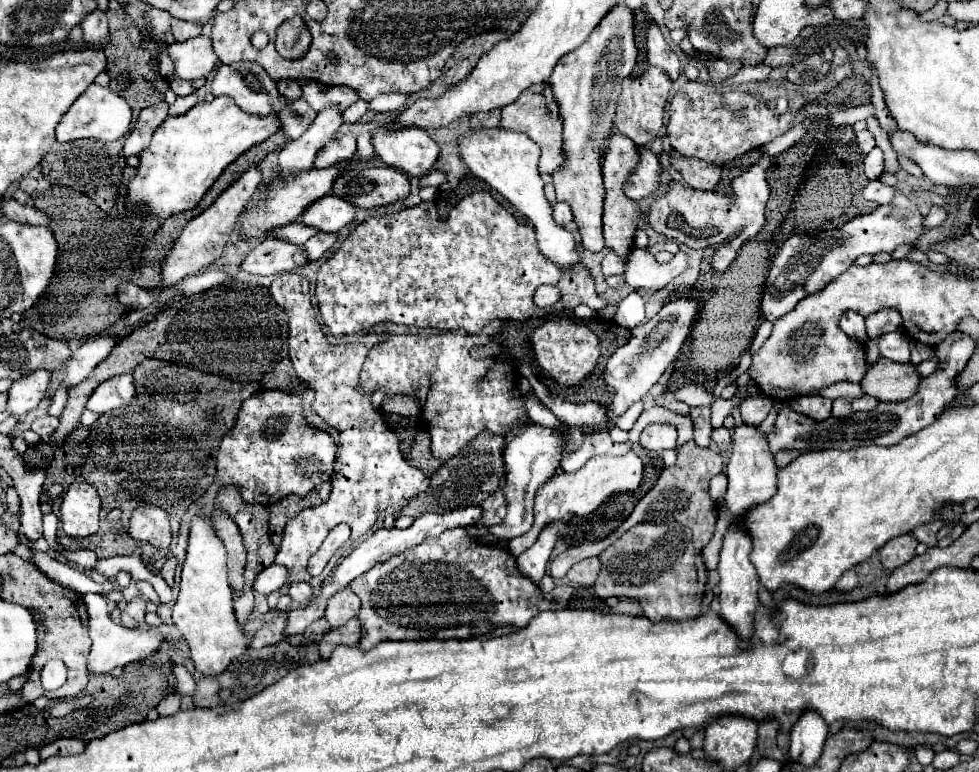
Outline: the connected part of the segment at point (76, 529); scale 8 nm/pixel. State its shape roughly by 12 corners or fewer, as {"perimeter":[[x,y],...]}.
{"perimeter":[[84,480],[62,496],[62,530],[72,536],[98,532],[100,496]]}

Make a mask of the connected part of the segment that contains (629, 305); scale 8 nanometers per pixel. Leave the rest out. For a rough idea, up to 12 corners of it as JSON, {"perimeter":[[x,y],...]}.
{"perimeter":[[630,292],[614,316],[616,324],[634,328],[644,320],[644,298]]}

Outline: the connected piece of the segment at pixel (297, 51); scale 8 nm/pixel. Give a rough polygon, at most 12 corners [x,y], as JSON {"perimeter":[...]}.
{"perimeter":[[302,18],[282,22],[276,50],[300,58],[310,46]]}

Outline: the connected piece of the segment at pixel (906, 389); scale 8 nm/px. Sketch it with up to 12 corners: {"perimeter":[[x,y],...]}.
{"perimeter":[[880,358],[860,386],[878,400],[898,402],[916,392],[914,364]]}

